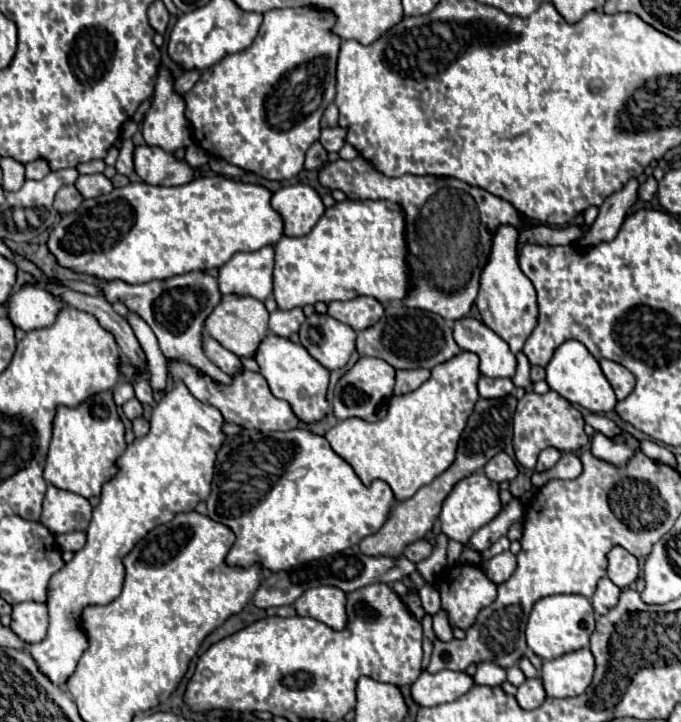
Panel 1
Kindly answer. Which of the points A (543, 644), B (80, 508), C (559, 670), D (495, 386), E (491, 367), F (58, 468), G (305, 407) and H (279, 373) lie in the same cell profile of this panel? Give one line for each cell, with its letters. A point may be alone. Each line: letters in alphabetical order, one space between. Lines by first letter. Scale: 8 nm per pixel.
A
B
C
D
E
F
G H

